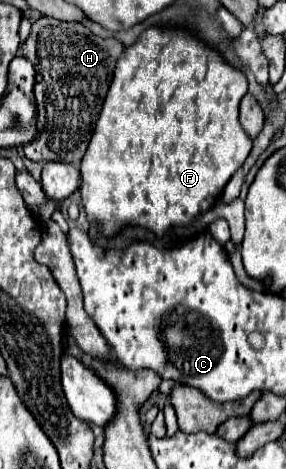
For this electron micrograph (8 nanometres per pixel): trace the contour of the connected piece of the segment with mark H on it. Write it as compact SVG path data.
M42 16L32 24L28 40L22 44L22 54L28 58L36 68L36 128L38 136L34 142L24 146L24 152L34 162L68 162L68 164L80 164L88 142L92 138L96 120L100 116L106 92L110 88L116 62L120 54L124 54L124 44L116 38L100 38L96 36L88 26L80 22L60 22L56 18Z

